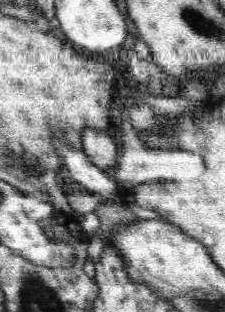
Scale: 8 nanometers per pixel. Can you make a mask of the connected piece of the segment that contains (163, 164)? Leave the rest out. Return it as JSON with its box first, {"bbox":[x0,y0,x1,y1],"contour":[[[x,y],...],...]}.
{"bbox":[111,112,203,184],"contour":[[[127,112],[123,114],[123,122],[121,122],[121,132],[125,132],[123,145],[122,161],[112,168],[111,177],[121,182],[133,182],[134,184],[145,184],[147,182],[155,182],[157,180],[165,180],[169,182],[194,181],[201,176],[203,172],[203,158],[199,154],[193,154],[190,150],[183,149],[163,149],[147,147],[143,141],[137,138],[137,132],[133,130]]]}

